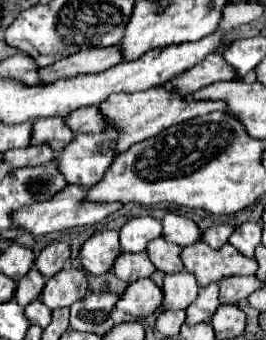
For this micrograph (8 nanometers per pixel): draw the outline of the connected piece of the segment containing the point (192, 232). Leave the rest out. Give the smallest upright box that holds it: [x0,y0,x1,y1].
[161,212,201,246]

